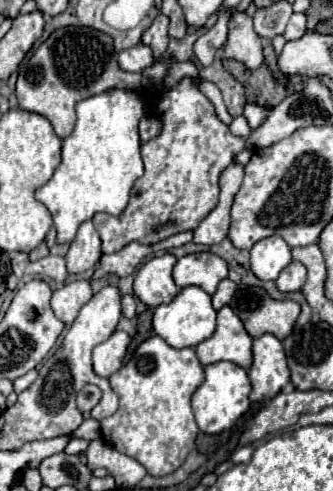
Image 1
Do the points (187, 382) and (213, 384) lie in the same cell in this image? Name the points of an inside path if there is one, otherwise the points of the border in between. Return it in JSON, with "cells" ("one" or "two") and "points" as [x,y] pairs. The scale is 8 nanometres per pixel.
{"cells":"two","points":[[200,432],[192,410],[191,397],[196,388],[204,381],[204,367]]}

